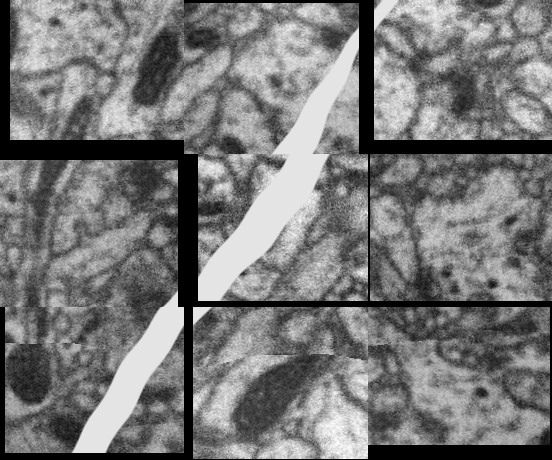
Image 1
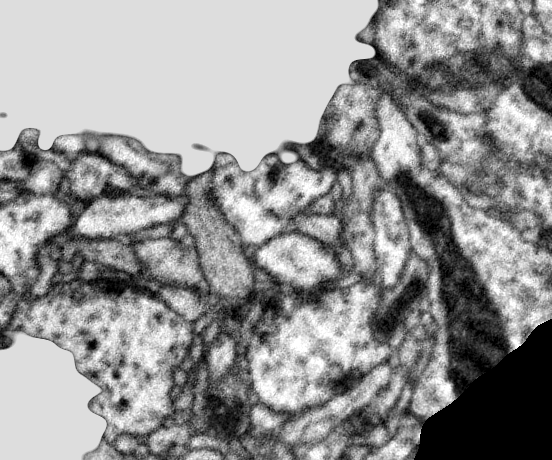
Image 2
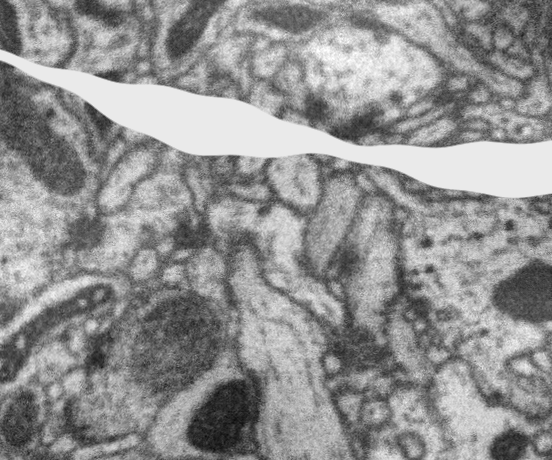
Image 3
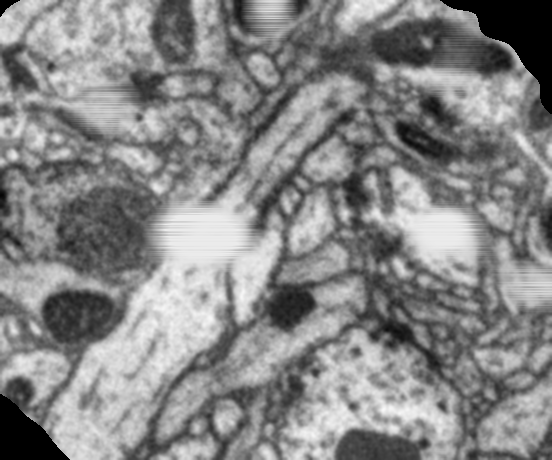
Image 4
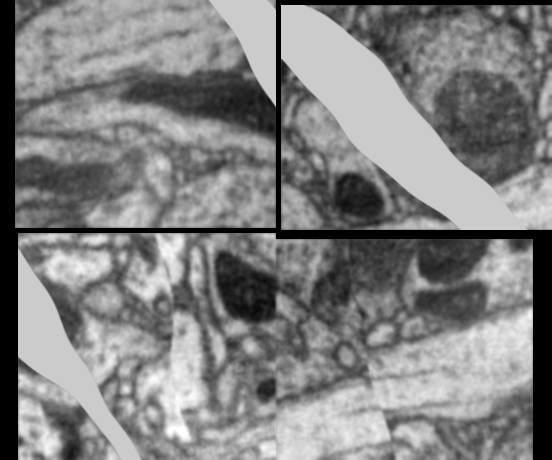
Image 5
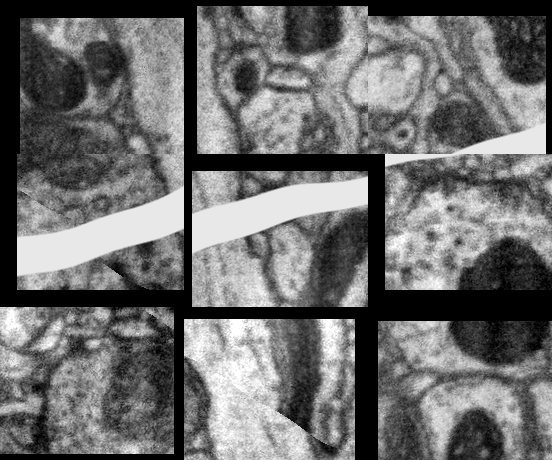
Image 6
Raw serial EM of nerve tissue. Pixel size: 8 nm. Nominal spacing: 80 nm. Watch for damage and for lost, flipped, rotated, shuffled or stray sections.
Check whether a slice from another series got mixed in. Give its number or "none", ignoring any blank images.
none

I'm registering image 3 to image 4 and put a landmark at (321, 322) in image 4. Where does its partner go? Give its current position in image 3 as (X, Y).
(382, 243)

